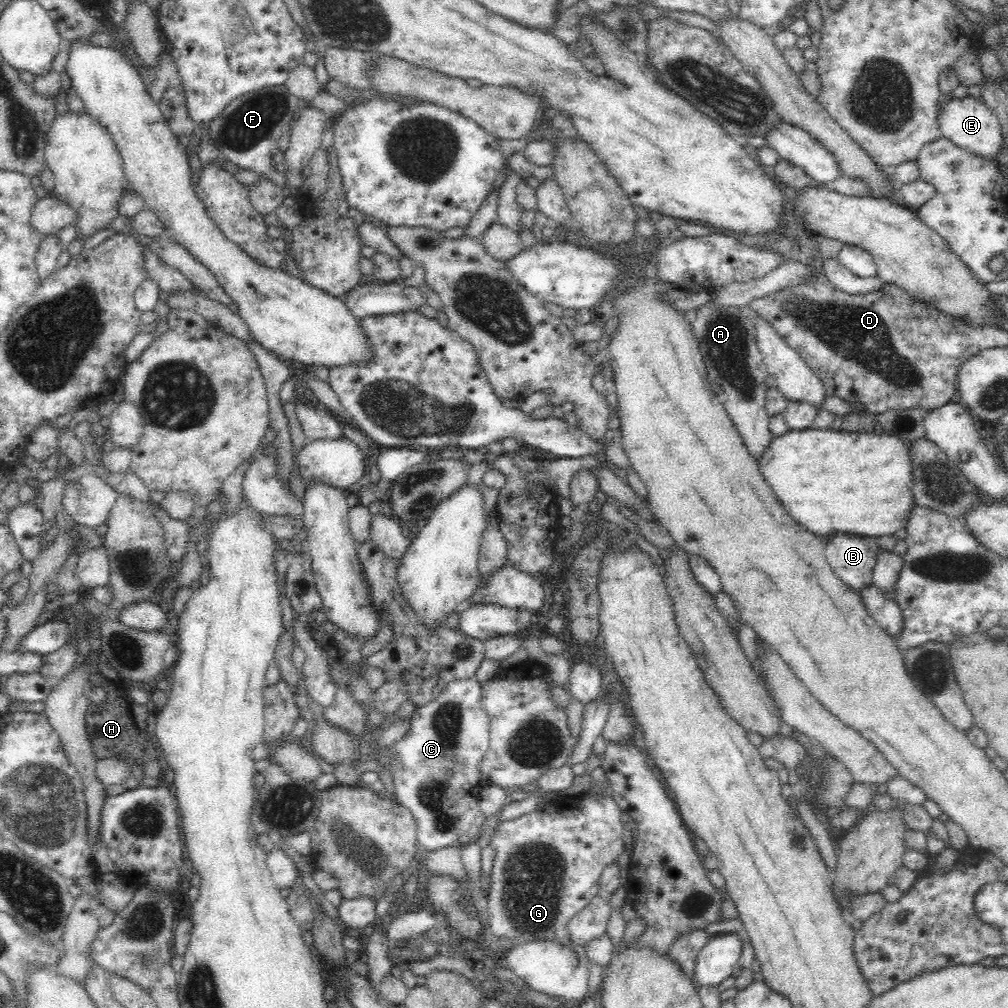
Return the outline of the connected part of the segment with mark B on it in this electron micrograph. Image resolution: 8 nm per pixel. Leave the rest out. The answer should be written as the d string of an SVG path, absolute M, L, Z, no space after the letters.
M848 533L828 535L825 555L831 569L851 590L873 584L872 568L878 554L877 537Z

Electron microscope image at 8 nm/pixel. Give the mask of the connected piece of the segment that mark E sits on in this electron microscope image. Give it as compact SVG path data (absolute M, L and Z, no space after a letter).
M969 95L965 98L952 98L946 104L946 108L938 112L938 120L942 137L946 137L965 151L971 152L972 155L992 160L997 158L998 152L1004 150L999 118L986 107L983 99L979 101Z

